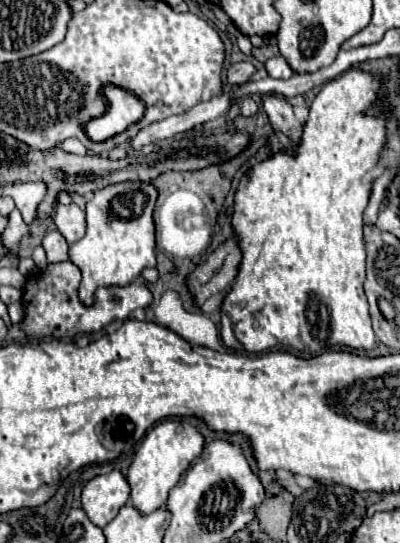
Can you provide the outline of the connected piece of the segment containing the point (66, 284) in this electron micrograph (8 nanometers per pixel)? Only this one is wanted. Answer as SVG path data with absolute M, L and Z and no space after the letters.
M55 263L49 265L45 273L29 277L31 283L25 289L25 319L21 327L27 331L29 337L55 337L67 339L79 333L99 333L111 323L119 323L131 317L131 313L139 307L149 307L153 301L151 291L143 283L131 283L131 287L101 287L99 289L99 303L95 307L83 307L79 297L75 295L75 287L79 287L79 271L71 267L71 263Z

